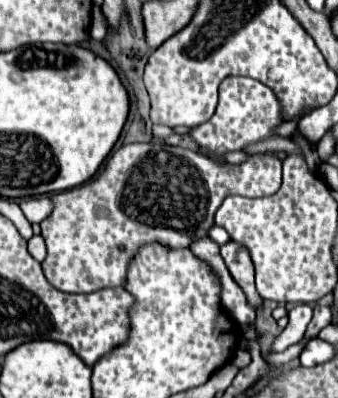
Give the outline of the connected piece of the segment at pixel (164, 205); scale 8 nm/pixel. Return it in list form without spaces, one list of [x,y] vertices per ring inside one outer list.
[[[124,145],[120,151],[110,155],[106,167],[92,181],[52,197],[54,211],[40,223],[40,235],[44,237],[48,251],[46,259],[42,261],[44,277],[52,287],[64,293],[92,293],[102,287],[118,287],[124,283],[128,263],[138,247],[152,241],[160,241],[170,247],[188,247],[192,241],[208,233],[208,229],[214,225],[216,209],[228,195],[266,197],[274,195],[280,189],[280,183],[282,161],[274,153],[248,155],[248,161],[230,165],[188,149],[152,149],[152,153],[144,157],[144,149],[132,151],[128,145]]]

